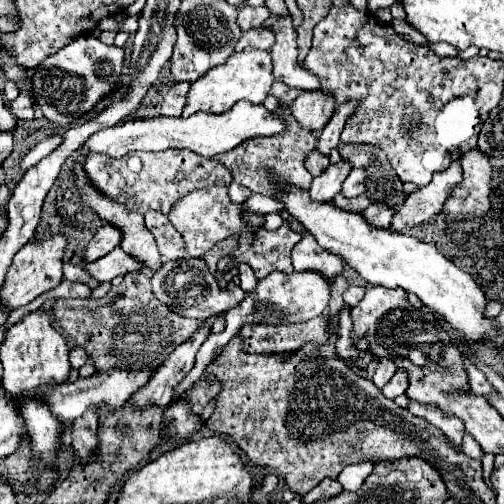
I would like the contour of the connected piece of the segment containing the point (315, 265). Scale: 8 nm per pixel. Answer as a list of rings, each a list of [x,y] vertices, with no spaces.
[[[305,234],[301,238],[301,242],[293,248],[291,258],[293,258],[295,272],[313,270],[313,272],[319,272],[321,276],[325,276],[329,282],[333,282],[333,278],[343,270],[343,260],[339,260],[339,256],[319,248],[317,240],[311,234]]]

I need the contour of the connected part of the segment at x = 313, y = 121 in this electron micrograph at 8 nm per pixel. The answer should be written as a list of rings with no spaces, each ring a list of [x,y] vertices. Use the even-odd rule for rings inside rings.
[[[303,92],[295,102],[289,104],[295,120],[313,132],[319,132],[335,110],[335,98],[321,92]]]

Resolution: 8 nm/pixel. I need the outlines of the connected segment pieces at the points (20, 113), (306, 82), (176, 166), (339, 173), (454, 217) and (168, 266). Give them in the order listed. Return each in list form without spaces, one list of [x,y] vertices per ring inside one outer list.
[[[19,96],[15,102],[11,102],[11,112],[19,118],[19,120],[33,120],[35,116],[35,110],[33,110],[33,102],[29,100],[29,96]]]
[[[279,16],[279,20],[267,28],[275,32],[275,44],[271,46],[275,80],[281,80],[291,88],[319,90],[319,80],[297,62],[297,32],[293,28],[291,16]]]
[[[163,150],[163,152],[131,152],[123,158],[111,158],[111,156],[103,156],[103,154],[97,154],[97,152],[89,152],[85,156],[85,172],[87,176],[91,178],[91,182],[105,194],[109,196],[111,200],[119,202],[119,204],[125,204],[129,206],[131,211],[139,212],[139,214],[145,214],[147,210],[157,210],[157,212],[163,212],[167,214],[187,192],[193,192],[193,190],[199,190],[199,188],[207,188],[211,184],[225,184],[229,186],[231,184],[231,172],[219,164],[217,160],[209,160],[209,158],[203,158],[195,152],[187,152],[187,150]]]
[[[339,160],[337,164],[329,164],[327,172],[323,172],[323,176],[313,178],[313,186],[311,190],[311,198],[313,200],[333,200],[333,196],[337,192],[341,192],[341,184],[347,178],[347,174],[351,172],[351,164],[347,164],[347,160]]]
[[[471,150],[463,156],[463,182],[453,188],[449,200],[443,206],[443,216],[449,226],[473,214],[489,212],[489,186],[491,168],[483,152]]]
[[[181,258],[181,260],[165,262],[159,268],[159,272],[155,272],[151,276],[151,286],[153,286],[157,300],[167,302],[167,306],[175,314],[187,316],[193,320],[209,320],[213,316],[217,316],[219,312],[231,310],[245,296],[237,284],[229,284],[227,290],[219,290],[213,274],[209,272],[209,268],[205,264],[205,260],[199,260],[199,258]]]

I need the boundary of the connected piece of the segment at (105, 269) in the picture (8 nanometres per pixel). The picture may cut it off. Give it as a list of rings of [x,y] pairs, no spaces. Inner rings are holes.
[[[115,248],[107,256],[95,260],[93,264],[85,264],[85,268],[99,282],[111,282],[115,276],[125,276],[129,272],[143,270],[145,266],[143,266],[143,262],[139,262],[133,256],[125,254],[121,248]]]

